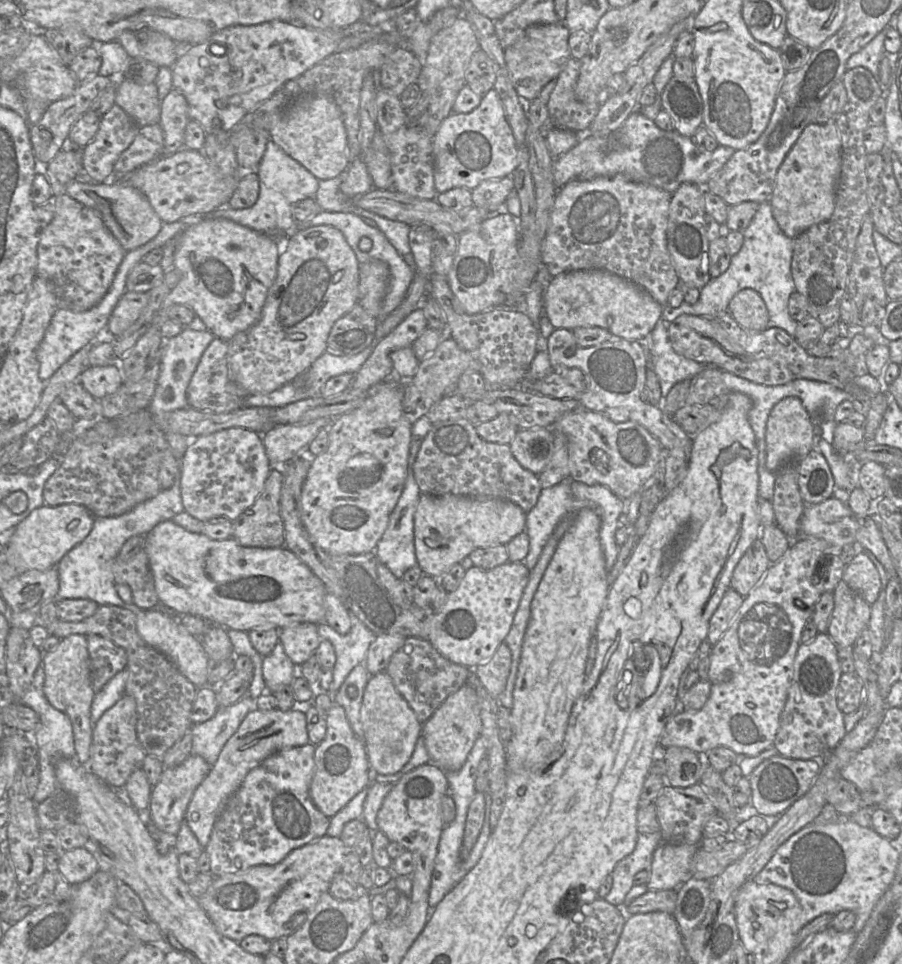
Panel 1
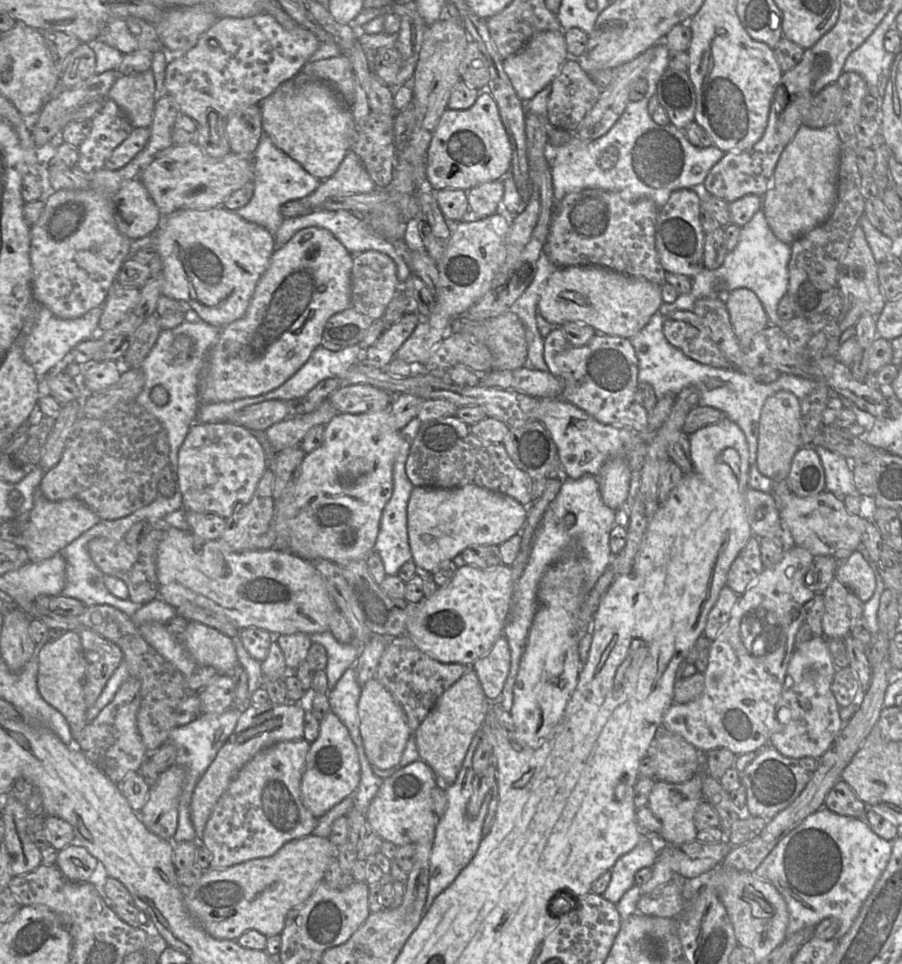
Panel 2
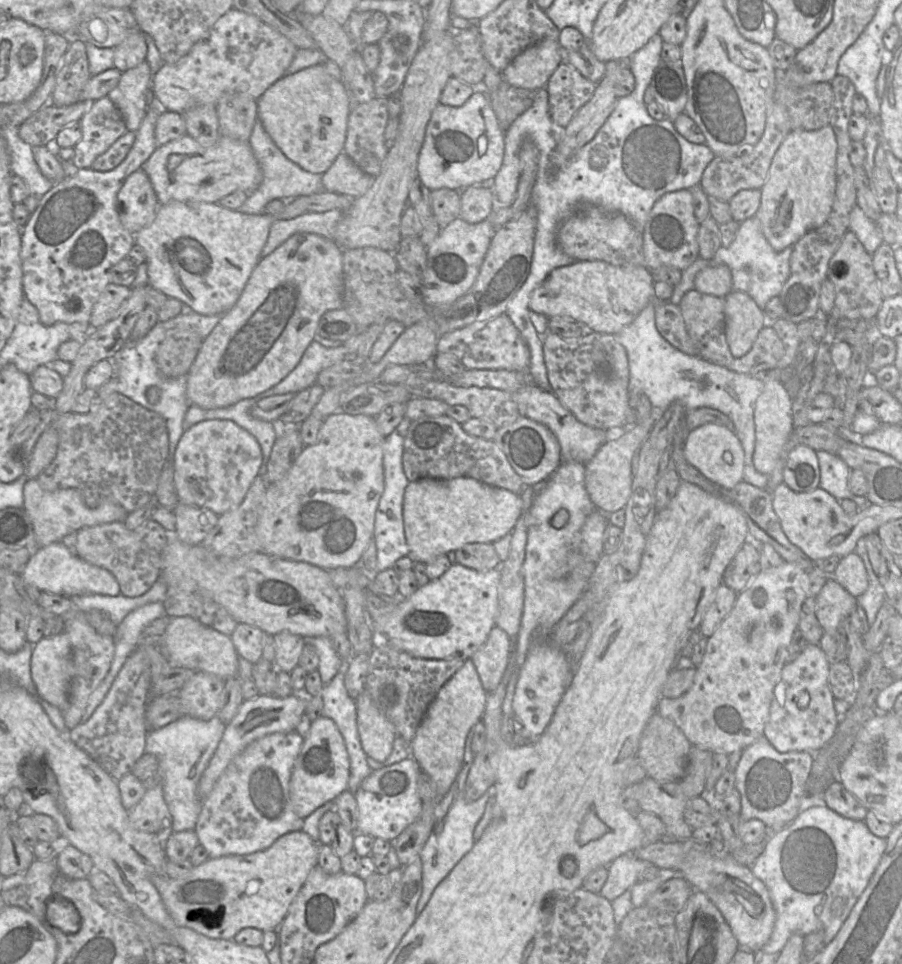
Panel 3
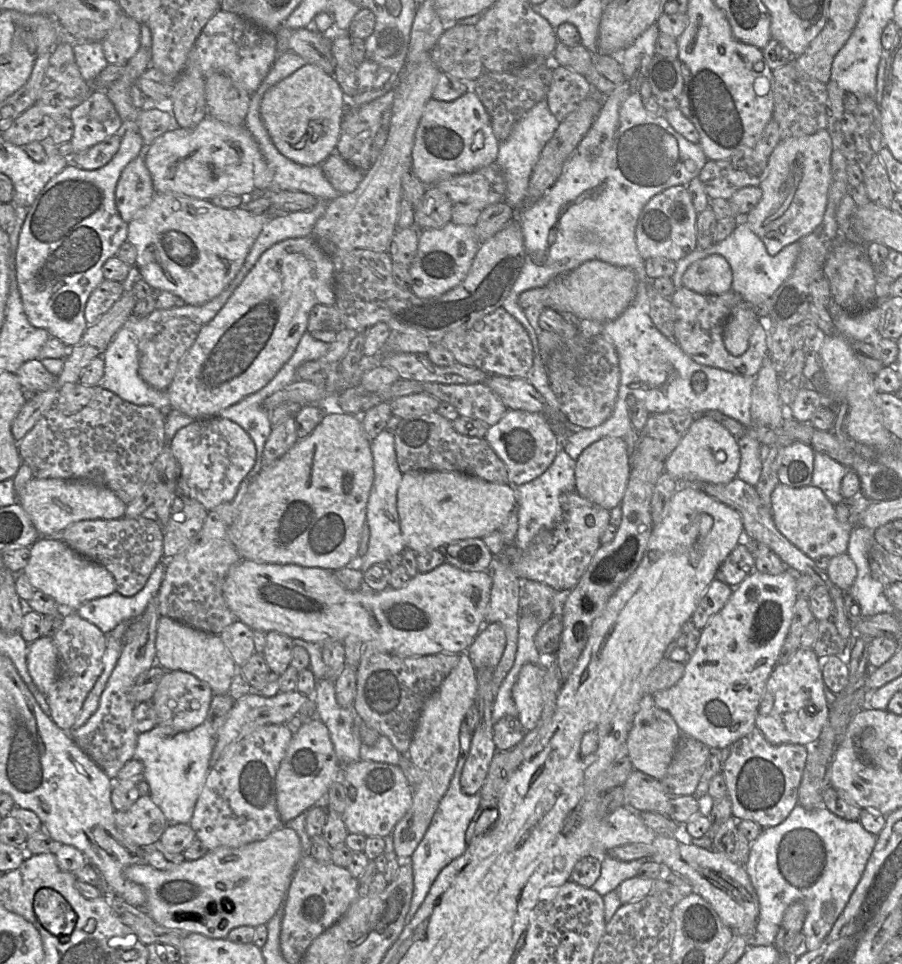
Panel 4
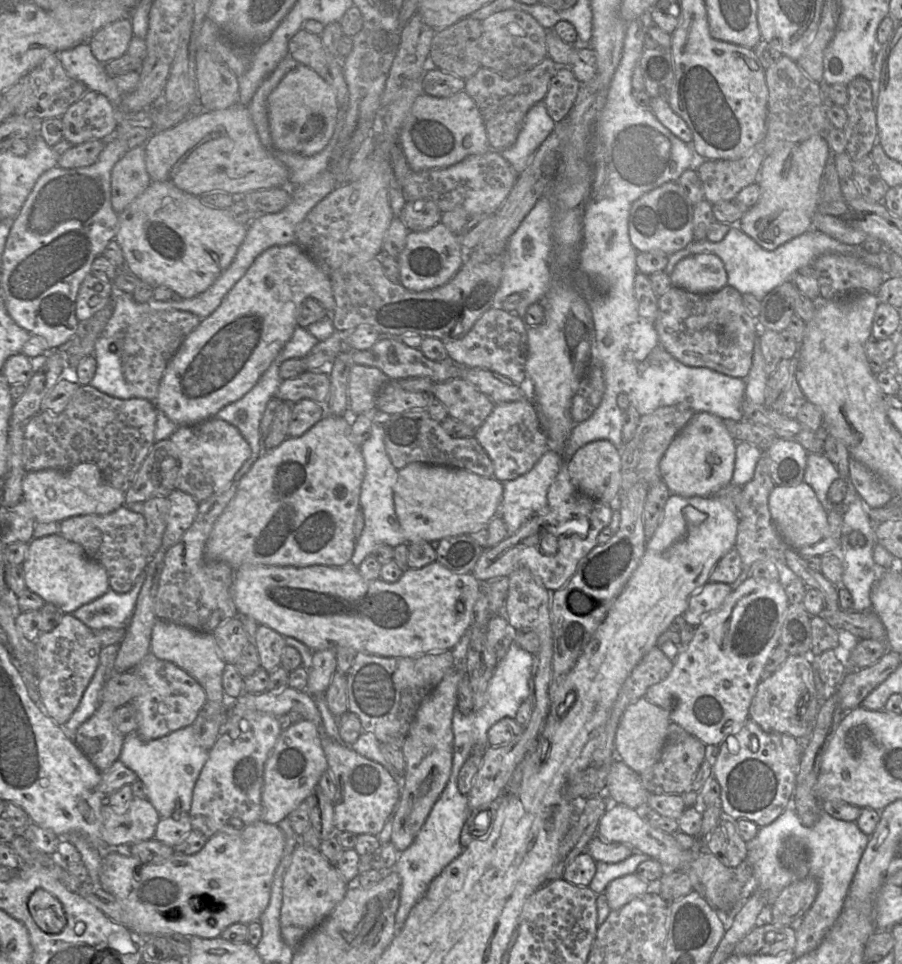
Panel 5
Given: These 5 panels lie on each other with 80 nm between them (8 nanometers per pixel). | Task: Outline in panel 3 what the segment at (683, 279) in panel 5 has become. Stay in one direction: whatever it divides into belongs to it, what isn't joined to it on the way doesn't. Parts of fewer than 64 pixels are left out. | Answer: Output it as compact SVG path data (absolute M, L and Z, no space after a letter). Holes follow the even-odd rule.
M725 264L705 267L694 279L694 290L703 294L725 297L732 288L732 273Z

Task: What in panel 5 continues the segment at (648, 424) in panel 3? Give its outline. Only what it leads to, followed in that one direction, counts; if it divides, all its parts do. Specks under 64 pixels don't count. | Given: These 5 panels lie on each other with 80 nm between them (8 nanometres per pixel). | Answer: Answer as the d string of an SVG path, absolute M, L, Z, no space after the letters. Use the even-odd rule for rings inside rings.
M596 440L586 444L568 459L571 482L579 491L608 505L618 503L622 480L621 455L610 441Z

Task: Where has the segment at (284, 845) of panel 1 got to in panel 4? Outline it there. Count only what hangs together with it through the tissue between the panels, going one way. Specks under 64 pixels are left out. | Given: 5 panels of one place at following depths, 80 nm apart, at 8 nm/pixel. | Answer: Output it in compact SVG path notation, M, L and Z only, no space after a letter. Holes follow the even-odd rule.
M283 724L261 726L229 744L207 773L190 825L208 849L241 847L285 826L276 805L276 774L293 733Z

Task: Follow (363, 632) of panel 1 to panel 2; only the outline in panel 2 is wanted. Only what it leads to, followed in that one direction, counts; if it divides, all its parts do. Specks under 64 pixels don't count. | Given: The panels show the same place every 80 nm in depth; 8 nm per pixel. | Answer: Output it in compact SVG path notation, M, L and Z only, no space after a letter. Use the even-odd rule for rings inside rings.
M329 630L311 634L309 637L312 643L320 644L326 650L327 665L324 671L327 675L328 691L331 691L344 672L355 665L364 646L352 642L340 643Z

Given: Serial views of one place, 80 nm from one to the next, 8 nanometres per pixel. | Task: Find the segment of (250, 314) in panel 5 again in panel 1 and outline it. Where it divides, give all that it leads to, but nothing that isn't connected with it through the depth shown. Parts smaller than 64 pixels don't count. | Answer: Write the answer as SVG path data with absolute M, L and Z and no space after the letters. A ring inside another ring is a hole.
M329 225L298 229L287 238L287 249L279 254L277 276L269 288L260 319L228 342L230 378L247 395L272 392L301 375L322 355L333 324L358 303L359 261L340 230Z

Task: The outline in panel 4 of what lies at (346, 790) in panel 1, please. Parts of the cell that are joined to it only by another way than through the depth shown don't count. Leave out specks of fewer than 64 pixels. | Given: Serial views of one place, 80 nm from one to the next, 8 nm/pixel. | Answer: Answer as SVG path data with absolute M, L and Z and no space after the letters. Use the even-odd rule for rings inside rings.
M321 720L303 723L293 734L276 774L276 805L281 821L287 823L295 819L327 796L331 784L339 779L340 767L324 723Z

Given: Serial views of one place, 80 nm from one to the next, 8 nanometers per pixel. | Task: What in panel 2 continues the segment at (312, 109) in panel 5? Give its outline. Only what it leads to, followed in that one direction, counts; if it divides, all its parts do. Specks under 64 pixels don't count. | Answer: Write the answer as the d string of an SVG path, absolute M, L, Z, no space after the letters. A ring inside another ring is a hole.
M301 70L295 76L279 84L259 103L259 106L264 132L279 149L320 181L331 177L337 171L354 142L355 122L349 105L328 83L308 76Z

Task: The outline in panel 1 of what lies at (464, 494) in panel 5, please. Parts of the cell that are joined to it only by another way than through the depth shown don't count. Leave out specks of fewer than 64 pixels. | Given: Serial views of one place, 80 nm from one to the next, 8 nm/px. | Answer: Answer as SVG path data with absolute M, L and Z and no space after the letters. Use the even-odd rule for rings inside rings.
M421 494L414 514L414 546L417 564L423 574L432 578L441 578L473 550L507 545L514 537L525 531L526 521L527 513L508 500L454 494L442 496Z

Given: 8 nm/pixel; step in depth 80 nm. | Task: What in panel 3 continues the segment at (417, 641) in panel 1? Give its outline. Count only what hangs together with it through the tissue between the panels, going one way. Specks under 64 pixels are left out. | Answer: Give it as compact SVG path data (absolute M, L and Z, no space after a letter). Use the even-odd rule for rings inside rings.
M390 645L374 647L369 653L369 666L364 690L378 710L395 726L397 737L411 744L425 712L441 687L463 666L464 660L425 659L413 657Z

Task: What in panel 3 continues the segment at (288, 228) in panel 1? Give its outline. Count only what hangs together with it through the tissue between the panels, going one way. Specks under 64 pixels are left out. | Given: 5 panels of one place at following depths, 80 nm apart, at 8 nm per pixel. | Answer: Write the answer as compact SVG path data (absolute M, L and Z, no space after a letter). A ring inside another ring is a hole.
M259 119L254 124L248 143L261 167L263 180L256 190L249 193L247 200L238 208L240 212L262 215L266 214L266 205L272 200L308 196L324 191L322 176L308 172L288 159L265 131Z

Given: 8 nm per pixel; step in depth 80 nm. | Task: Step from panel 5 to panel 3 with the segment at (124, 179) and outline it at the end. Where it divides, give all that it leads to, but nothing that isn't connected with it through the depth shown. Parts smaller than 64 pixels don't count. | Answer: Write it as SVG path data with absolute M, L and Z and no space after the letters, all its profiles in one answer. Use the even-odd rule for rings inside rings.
M143 168L130 174L117 194L119 219L132 234L153 223L160 205Z

